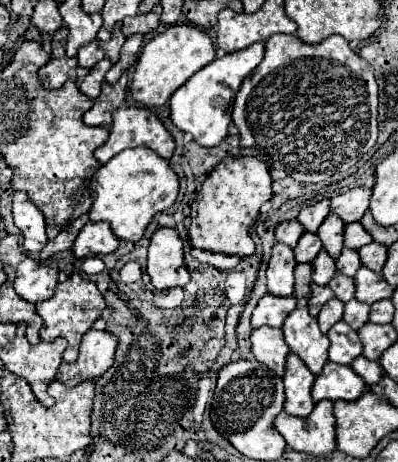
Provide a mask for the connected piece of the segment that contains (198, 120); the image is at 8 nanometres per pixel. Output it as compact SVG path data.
M253 43L251 47L237 53L227 53L221 59L215 59L207 67L197 71L183 87L179 87L179 91L175 91L175 95L171 95L169 105L173 123L181 131L191 133L193 139L203 147L213 147L219 141L223 141L223 137L227 135L227 127L231 123L233 101L239 91L239 85L245 79L245 75L249 75L261 63L263 49L263 43Z

